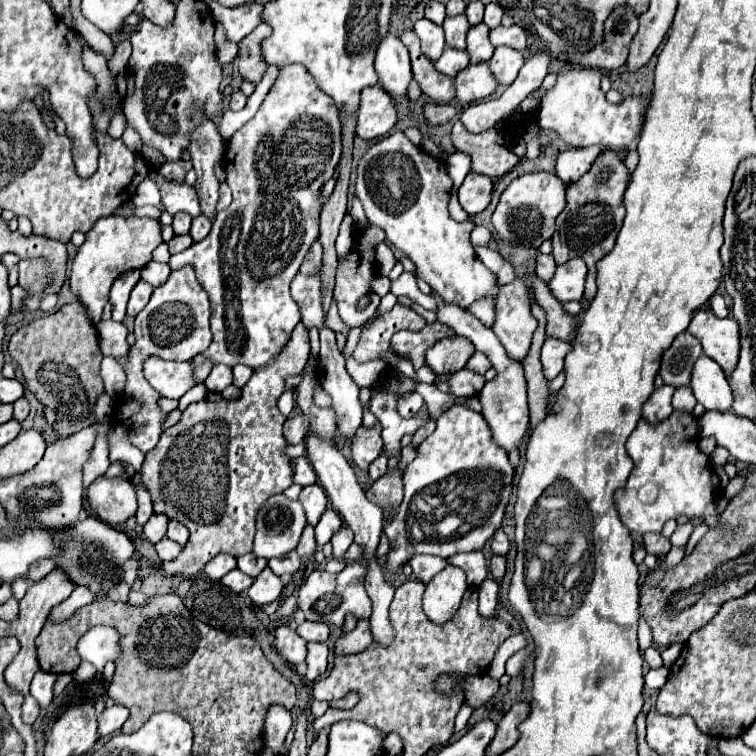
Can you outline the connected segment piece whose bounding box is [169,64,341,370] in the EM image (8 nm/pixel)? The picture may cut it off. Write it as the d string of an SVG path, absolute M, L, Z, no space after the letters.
M285 66L257 114L227 142L223 166L227 172L225 182L233 190L233 202L215 216L213 228L203 240L193 242L181 254L173 254L169 262L171 270L193 266L199 284L207 290L211 300L213 342L201 356L193 360L193 366L199 366L203 360L211 358L215 364L225 364L231 368L245 364L257 370L281 354L293 328L301 322L301 312L297 302L291 298L289 284L297 276L311 244L319 238L321 188L333 176L339 156L341 124L333 98L317 86L315 78L305 70L305 66Z

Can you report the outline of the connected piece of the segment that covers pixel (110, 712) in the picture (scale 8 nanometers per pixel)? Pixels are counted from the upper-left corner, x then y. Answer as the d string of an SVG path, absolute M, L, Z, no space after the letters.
M109 702L107 708L103 710L101 718L99 718L99 734L101 736L111 736L111 734L119 732L121 726L125 724L127 716L129 716L129 710L125 706Z

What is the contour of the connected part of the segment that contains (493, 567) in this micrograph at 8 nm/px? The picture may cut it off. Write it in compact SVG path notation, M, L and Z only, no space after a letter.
M491 556L489 574L493 580L501 580L505 576L505 556Z

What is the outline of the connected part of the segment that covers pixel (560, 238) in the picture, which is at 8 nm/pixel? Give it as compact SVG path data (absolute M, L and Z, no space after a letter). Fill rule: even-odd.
M601 152L597 160L593 162L591 170L583 174L577 182L571 182L567 186L567 206L557 218L557 230L553 234L553 258L557 264L565 264L571 258L583 258L589 274L587 274L587 284L585 284L585 300L591 302L597 284L595 284L595 262L601 260L609 250L615 246L615 238L621 230L623 218L625 218L625 208L623 208L623 194L629 184L629 170L619 158L617 152ZM601 168L611 168L611 176L607 182L597 182L595 172L601 172Z

